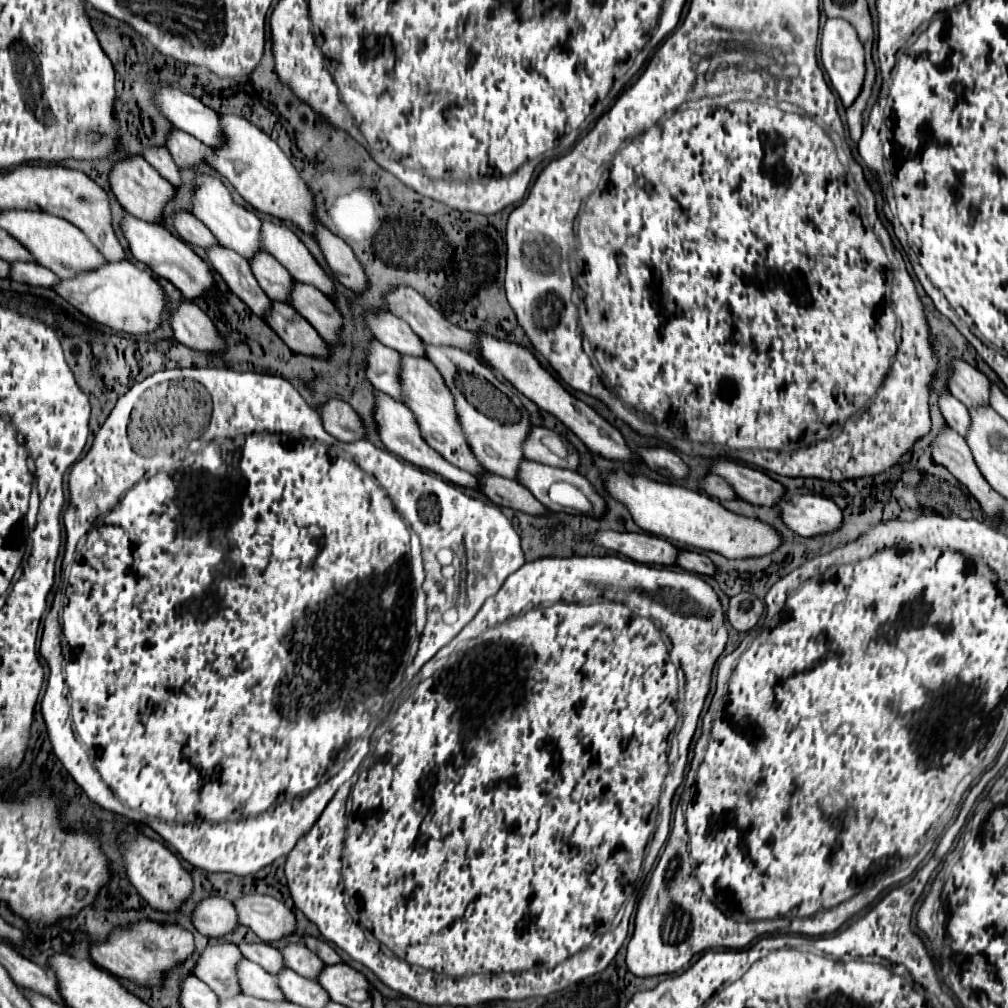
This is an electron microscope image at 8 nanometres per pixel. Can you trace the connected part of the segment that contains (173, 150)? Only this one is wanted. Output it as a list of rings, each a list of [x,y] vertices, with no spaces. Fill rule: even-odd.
[[[172,129],[168,133],[166,149],[178,167],[194,167],[198,163],[204,163],[206,155],[210,153],[208,145],[200,143],[196,137],[192,137],[180,129]]]

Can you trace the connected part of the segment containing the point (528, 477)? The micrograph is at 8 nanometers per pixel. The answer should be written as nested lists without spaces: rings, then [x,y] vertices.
[[[520,461],[518,467],[518,481],[548,509],[552,511],[564,511],[564,507],[556,505],[550,501],[548,497],[548,489],[552,483],[556,481],[566,481],[572,483],[574,487],[578,487],[592,503],[594,507],[594,517],[602,517],[602,513],[606,511],[606,503],[604,499],[594,491],[594,487],[588,483],[588,479],[584,479],[580,473],[570,471],[570,469],[560,469],[560,467],[550,467],[550,465],[542,465],[536,461]]]

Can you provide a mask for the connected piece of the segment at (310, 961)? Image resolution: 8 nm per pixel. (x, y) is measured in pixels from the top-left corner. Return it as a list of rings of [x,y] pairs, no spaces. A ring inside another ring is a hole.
[[[288,941],[280,949],[280,953],[284,957],[286,967],[290,967],[298,975],[304,975],[304,977],[310,977],[310,979],[314,979],[320,973],[320,969],[324,967],[322,959],[316,953],[312,953],[304,943]]]

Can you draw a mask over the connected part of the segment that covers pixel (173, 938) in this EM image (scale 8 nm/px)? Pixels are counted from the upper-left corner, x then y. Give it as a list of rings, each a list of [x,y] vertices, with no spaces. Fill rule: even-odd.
[[[138,919],[138,921],[130,923],[128,927],[116,927],[106,937],[106,941],[98,941],[98,943],[90,945],[90,957],[96,965],[100,965],[102,969],[110,971],[116,977],[126,977],[126,979],[136,981],[140,985],[160,983],[162,973],[168,971],[170,967],[174,967],[176,963],[184,961],[188,955],[192,955],[192,951],[194,951],[194,937],[188,929],[184,929],[178,923],[158,923],[158,921],[152,921],[152,919]]]

